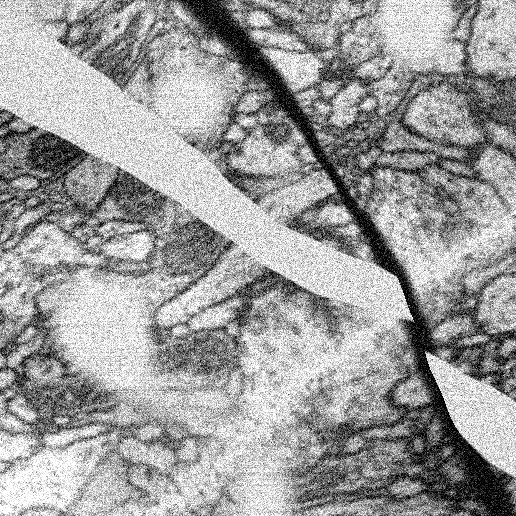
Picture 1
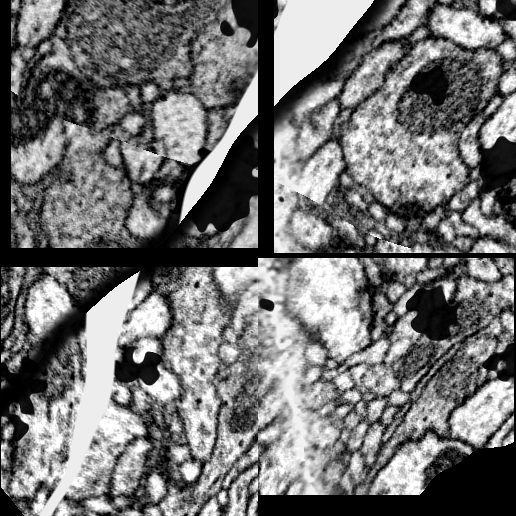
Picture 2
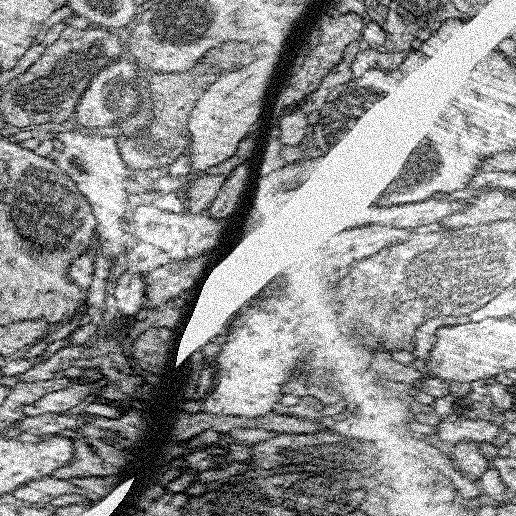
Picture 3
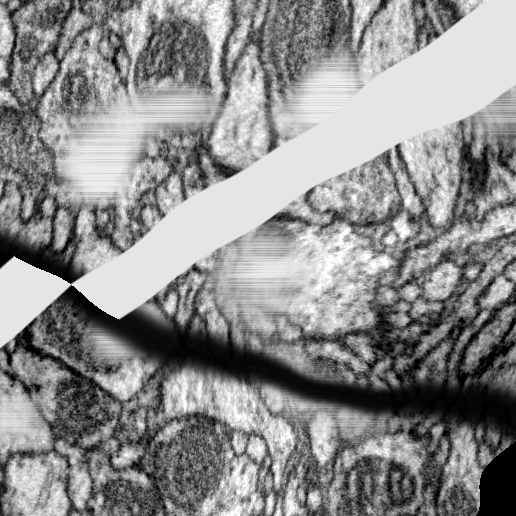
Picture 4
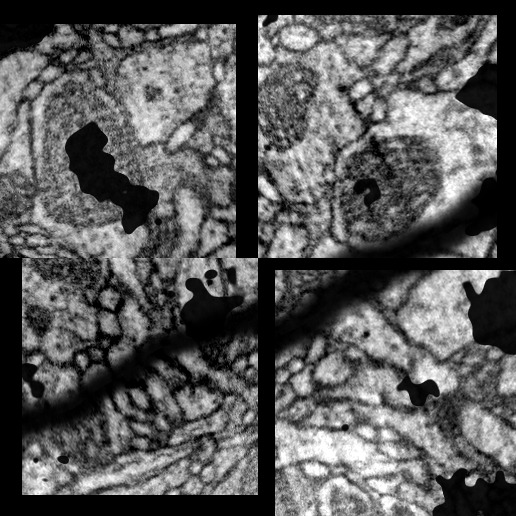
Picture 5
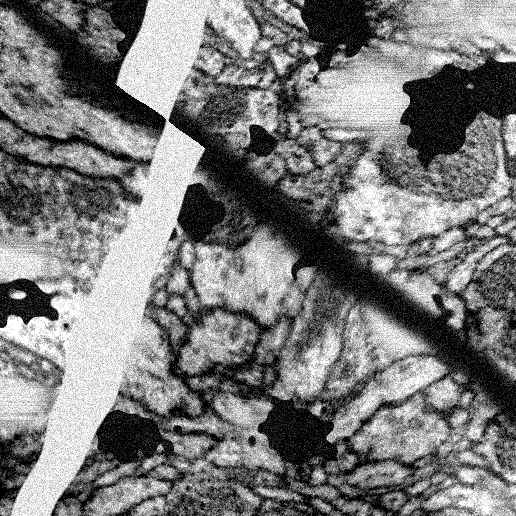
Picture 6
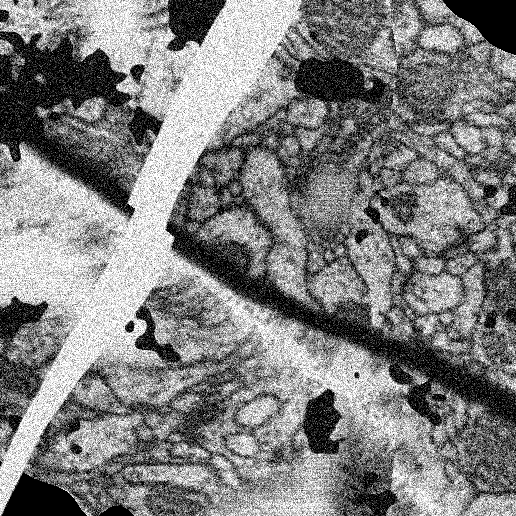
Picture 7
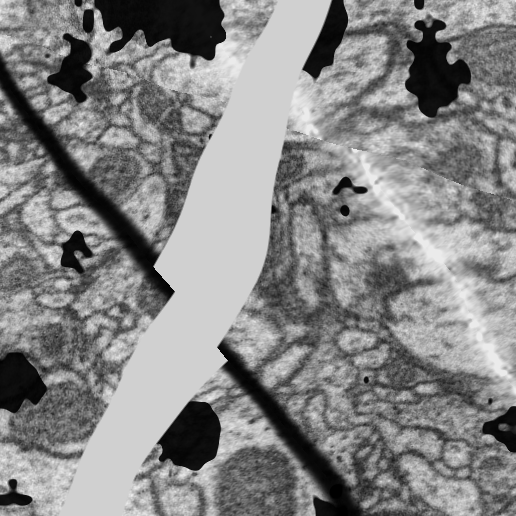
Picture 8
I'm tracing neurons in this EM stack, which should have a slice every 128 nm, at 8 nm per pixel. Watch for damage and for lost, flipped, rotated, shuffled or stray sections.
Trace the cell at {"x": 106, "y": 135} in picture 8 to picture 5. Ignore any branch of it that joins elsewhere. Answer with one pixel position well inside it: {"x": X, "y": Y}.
{"x": 138, "y": 466}

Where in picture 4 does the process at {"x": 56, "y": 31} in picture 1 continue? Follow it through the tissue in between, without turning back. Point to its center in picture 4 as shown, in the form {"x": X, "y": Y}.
{"x": 35, "y": 509}

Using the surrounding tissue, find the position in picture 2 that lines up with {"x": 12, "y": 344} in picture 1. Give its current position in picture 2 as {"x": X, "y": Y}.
{"x": 125, "y": 459}

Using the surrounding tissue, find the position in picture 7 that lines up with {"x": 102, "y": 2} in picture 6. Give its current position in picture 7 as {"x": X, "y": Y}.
{"x": 13, "y": 377}

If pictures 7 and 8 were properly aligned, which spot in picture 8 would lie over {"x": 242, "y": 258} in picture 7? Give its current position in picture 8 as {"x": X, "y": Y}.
{"x": 352, "y": 277}

